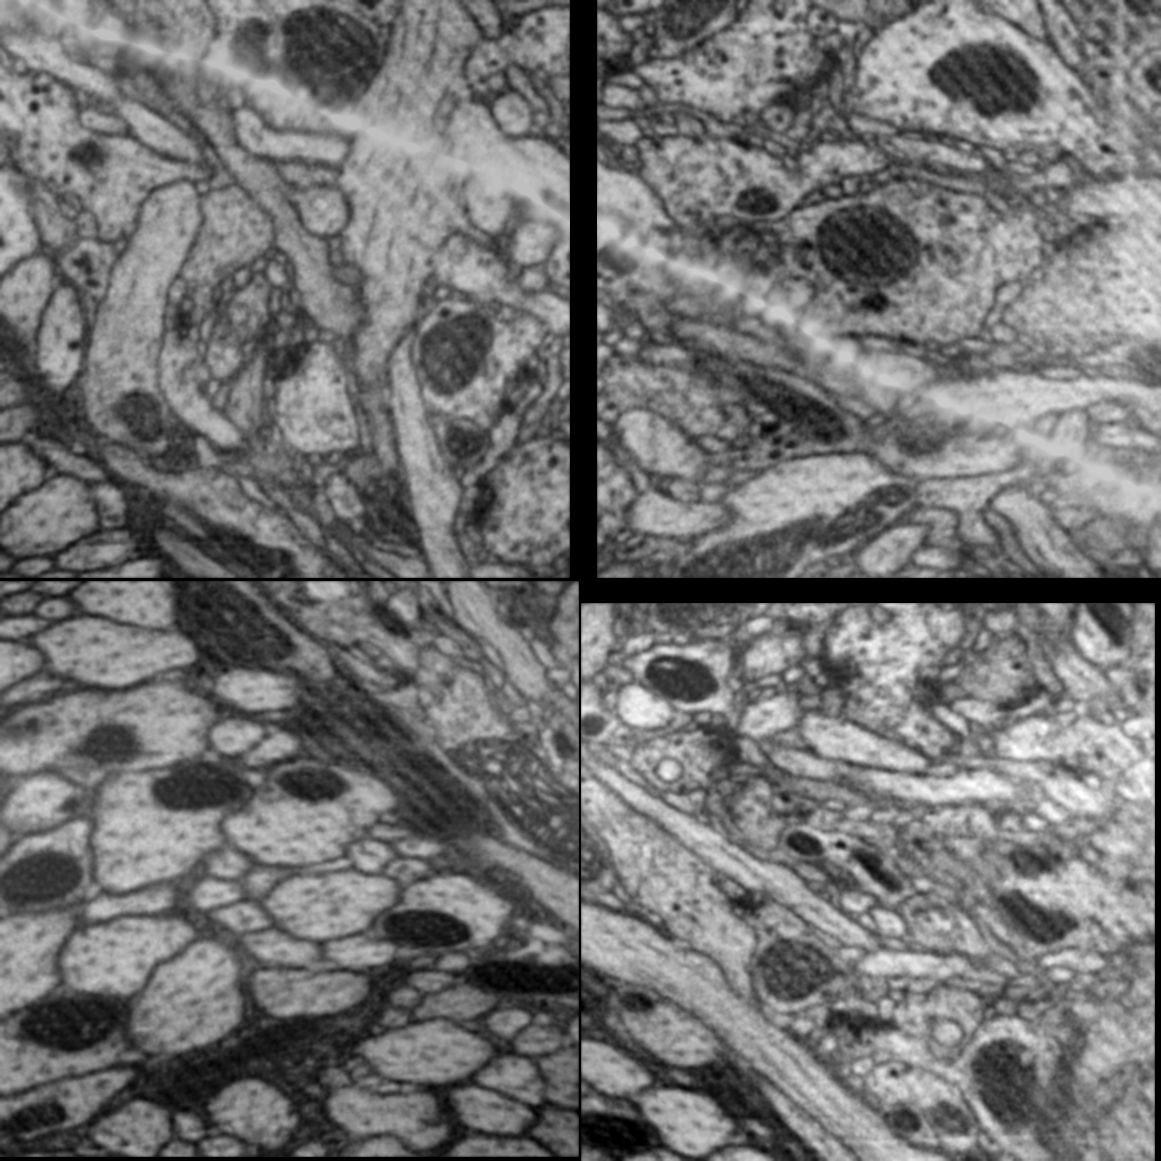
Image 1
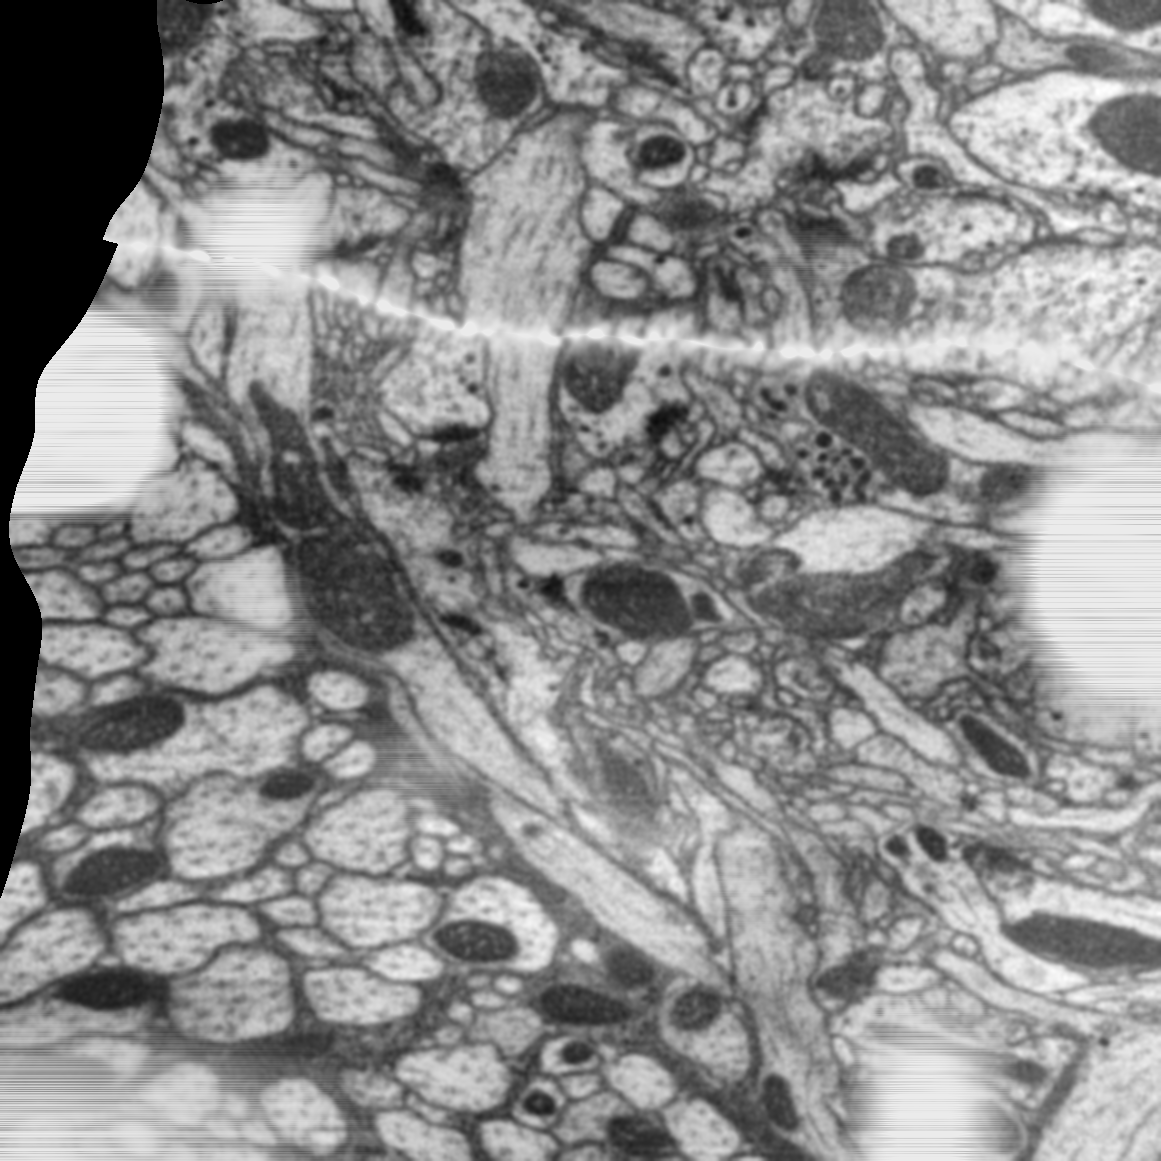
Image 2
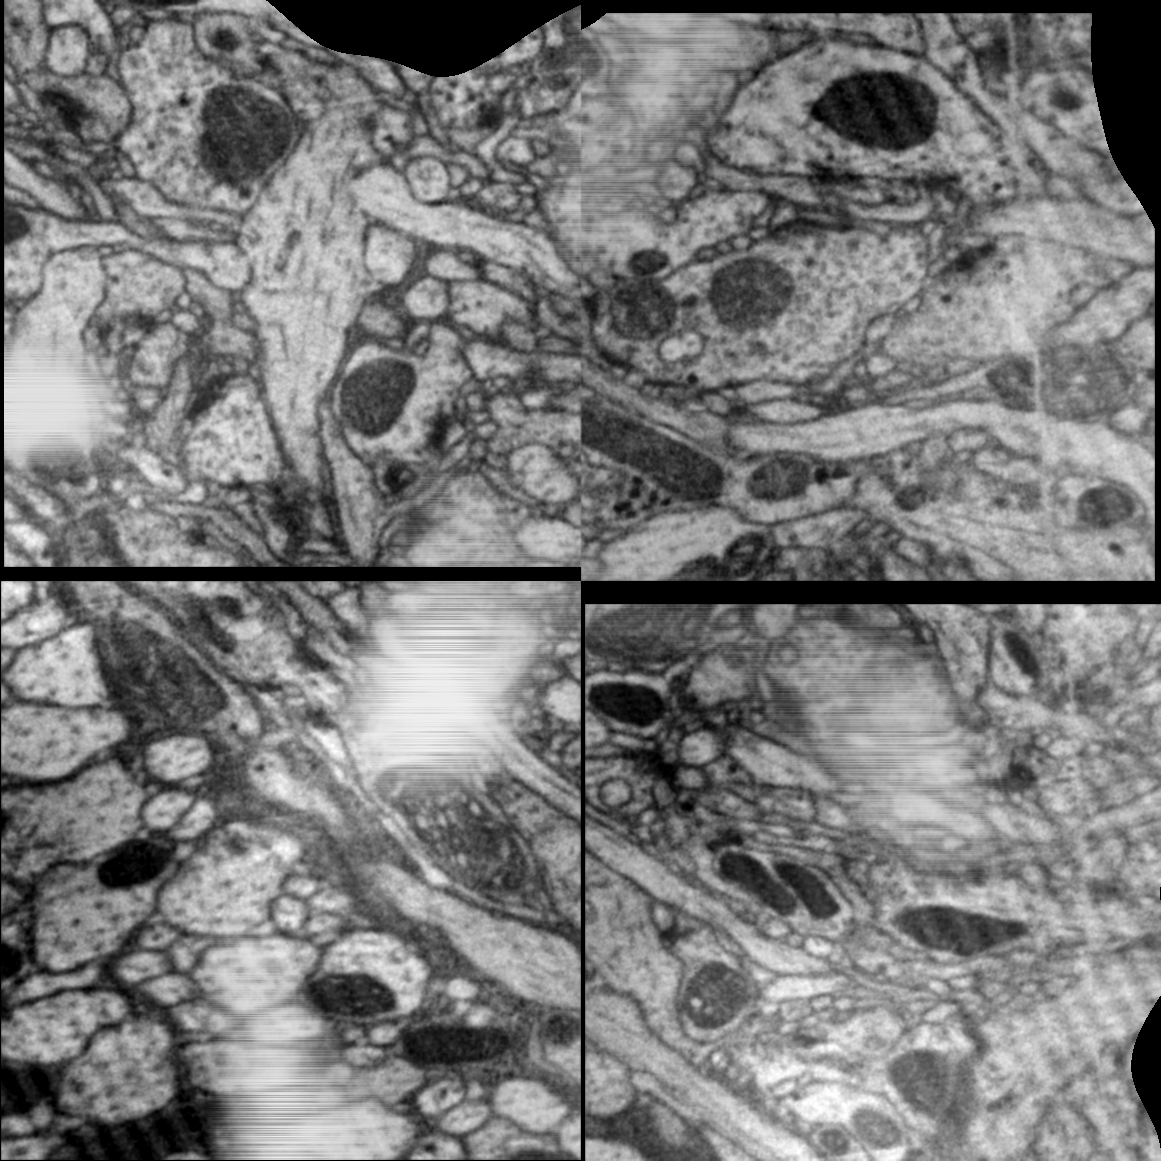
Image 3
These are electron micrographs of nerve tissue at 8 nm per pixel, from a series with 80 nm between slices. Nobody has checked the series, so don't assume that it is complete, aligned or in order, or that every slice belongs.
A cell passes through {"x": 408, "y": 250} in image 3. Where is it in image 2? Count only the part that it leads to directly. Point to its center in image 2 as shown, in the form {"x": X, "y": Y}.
{"x": 602, "y": 213}

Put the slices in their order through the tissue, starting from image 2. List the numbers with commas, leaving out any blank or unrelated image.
2, 3, 1

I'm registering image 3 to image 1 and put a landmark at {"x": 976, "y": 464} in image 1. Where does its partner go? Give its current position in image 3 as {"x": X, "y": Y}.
{"x": 831, "y": 499}

